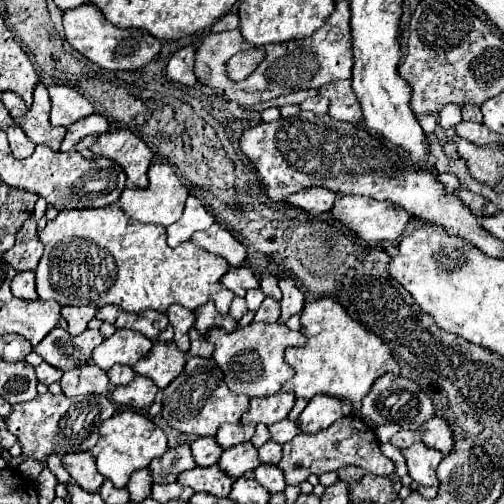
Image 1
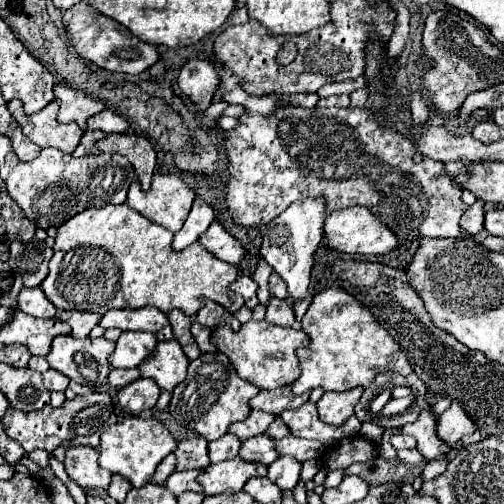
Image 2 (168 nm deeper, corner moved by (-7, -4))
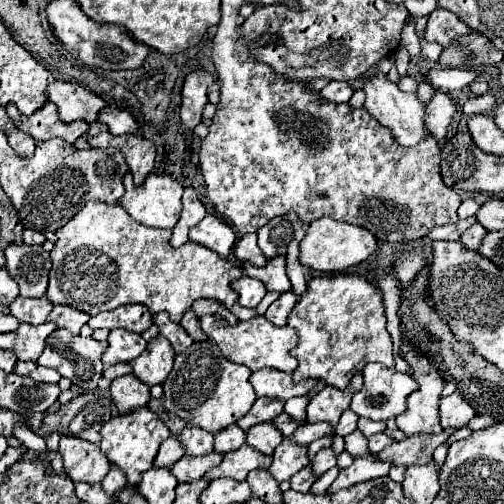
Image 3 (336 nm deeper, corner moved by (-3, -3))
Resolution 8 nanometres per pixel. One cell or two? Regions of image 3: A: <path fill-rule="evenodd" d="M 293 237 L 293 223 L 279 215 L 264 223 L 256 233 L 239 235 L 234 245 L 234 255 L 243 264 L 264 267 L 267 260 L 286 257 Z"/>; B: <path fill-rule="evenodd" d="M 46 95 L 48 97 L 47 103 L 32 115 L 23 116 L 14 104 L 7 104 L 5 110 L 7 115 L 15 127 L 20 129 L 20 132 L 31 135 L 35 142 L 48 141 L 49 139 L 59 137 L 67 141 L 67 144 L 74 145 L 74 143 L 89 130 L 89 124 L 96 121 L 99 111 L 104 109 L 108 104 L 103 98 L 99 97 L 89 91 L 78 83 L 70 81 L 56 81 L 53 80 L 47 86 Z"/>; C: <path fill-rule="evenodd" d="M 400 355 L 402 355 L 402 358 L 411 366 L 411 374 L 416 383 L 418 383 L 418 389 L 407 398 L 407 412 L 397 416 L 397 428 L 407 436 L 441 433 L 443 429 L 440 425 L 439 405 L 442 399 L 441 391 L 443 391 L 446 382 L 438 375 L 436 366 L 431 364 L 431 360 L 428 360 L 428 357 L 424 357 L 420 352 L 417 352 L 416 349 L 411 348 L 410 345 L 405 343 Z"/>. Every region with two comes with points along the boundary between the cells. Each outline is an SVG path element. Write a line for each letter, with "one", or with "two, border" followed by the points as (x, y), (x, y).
A: two, border (256, 233), (258, 247), (267, 259)
B: two, border (48, 100), (54, 104), (57, 116), (61, 120), (70, 122), (79, 119), (89, 123)
C: one

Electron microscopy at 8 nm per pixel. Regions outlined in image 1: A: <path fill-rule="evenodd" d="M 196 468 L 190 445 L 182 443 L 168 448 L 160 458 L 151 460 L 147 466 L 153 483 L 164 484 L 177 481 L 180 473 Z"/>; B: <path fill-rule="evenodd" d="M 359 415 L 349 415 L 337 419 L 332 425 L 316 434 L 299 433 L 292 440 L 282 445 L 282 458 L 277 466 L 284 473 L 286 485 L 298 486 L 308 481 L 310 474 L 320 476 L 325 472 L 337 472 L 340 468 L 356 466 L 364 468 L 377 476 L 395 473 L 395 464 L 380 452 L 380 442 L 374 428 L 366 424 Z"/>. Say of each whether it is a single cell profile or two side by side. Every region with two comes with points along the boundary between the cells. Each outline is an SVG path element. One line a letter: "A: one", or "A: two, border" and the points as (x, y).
A: one
B: one

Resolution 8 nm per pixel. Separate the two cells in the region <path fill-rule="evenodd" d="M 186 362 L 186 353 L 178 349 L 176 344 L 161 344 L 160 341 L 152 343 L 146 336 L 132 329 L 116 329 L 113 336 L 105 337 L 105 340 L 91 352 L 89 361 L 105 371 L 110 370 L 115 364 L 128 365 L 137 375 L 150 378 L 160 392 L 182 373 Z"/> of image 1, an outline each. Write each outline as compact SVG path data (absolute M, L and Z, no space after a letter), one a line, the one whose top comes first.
M116 329L113 336L96 346L91 352L89 363L108 371L115 364L134 366L152 349L153 343L146 336L132 329Z
M156 341L148 354L138 360L132 368L137 375L150 378L161 392L182 373L186 362L186 353L178 349L176 344L161 344Z

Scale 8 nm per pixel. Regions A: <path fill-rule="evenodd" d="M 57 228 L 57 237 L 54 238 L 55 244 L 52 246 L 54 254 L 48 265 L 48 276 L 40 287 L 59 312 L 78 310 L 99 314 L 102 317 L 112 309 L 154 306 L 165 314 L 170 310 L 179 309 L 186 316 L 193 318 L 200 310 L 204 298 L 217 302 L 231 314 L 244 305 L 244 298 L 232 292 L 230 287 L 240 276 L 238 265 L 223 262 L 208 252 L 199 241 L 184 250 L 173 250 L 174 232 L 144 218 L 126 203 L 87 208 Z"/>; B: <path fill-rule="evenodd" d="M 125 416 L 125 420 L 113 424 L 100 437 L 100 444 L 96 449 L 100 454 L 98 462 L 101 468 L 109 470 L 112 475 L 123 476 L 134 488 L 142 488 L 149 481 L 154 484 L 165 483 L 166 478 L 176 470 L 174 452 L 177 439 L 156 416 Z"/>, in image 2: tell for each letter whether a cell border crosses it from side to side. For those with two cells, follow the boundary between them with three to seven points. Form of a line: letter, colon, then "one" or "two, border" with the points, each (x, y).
A: one
B: two, border (173, 453), (169, 453), (156, 466), (150, 480)

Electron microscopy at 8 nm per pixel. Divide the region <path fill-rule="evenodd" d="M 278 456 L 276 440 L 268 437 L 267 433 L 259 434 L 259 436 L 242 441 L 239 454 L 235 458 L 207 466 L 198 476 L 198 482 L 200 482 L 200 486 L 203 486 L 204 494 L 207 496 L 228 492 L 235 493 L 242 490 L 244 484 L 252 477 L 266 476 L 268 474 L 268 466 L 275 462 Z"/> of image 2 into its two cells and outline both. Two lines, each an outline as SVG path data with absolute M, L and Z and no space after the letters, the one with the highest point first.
M267 433L242 441L238 455L245 461L258 462L258 464L263 464L266 467L275 462L279 456L276 449L276 440L268 437Z
M237 455L235 458L207 466L198 476L198 482L203 486L204 494L210 496L235 493L242 490L252 477L264 477L267 474L268 467L265 465L245 461Z

